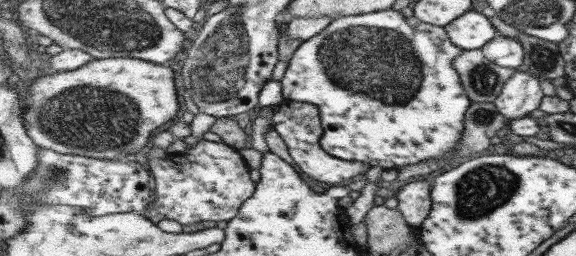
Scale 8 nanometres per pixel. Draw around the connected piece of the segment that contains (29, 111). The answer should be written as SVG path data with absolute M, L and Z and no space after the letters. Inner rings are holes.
M133 57L95 58L82 66L75 71L61 71L39 77L29 88L24 86L24 124L28 136L38 147L97 159L137 157L137 149L145 147L157 129L177 117L179 97L175 87L175 71L171 67Z

